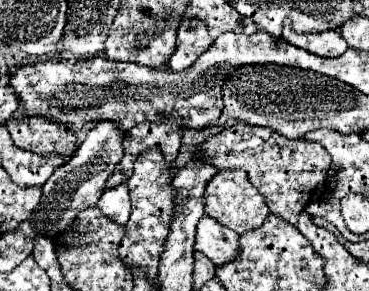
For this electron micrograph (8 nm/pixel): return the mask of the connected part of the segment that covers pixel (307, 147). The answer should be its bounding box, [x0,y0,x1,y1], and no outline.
[193,123,331,225]

